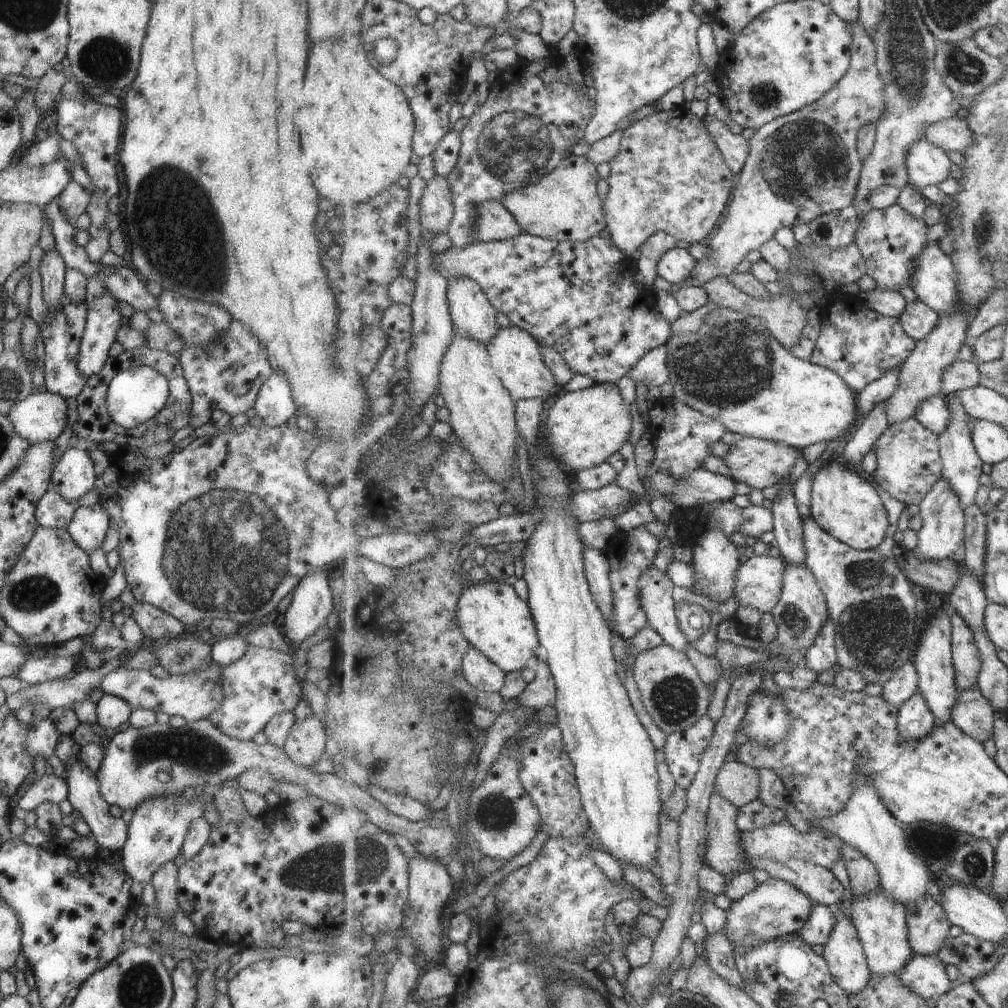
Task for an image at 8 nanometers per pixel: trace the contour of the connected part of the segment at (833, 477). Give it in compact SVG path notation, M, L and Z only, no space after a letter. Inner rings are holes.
M830 462L812 475L812 518L840 542L859 551L876 550L889 530L889 514L871 480L846 463Z

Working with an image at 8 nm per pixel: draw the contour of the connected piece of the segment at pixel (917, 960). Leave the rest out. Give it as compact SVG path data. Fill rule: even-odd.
M915 953L910 964L899 975L899 979L923 998L937 1000L951 992L956 983L949 980L945 966L946 963L937 956Z

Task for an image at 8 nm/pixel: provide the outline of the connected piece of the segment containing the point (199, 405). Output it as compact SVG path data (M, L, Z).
M232 319L222 338L209 349L185 347L176 357L181 366L183 378L191 392L189 422L199 427L210 421L211 412L217 408L231 414L245 413L253 407L259 388L271 374L264 347L237 320Z

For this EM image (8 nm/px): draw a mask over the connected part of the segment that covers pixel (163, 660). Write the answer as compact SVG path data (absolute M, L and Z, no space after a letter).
M171 638L163 642L153 642L149 648L155 652L158 664L169 675L191 674L213 664L211 645L195 638Z

